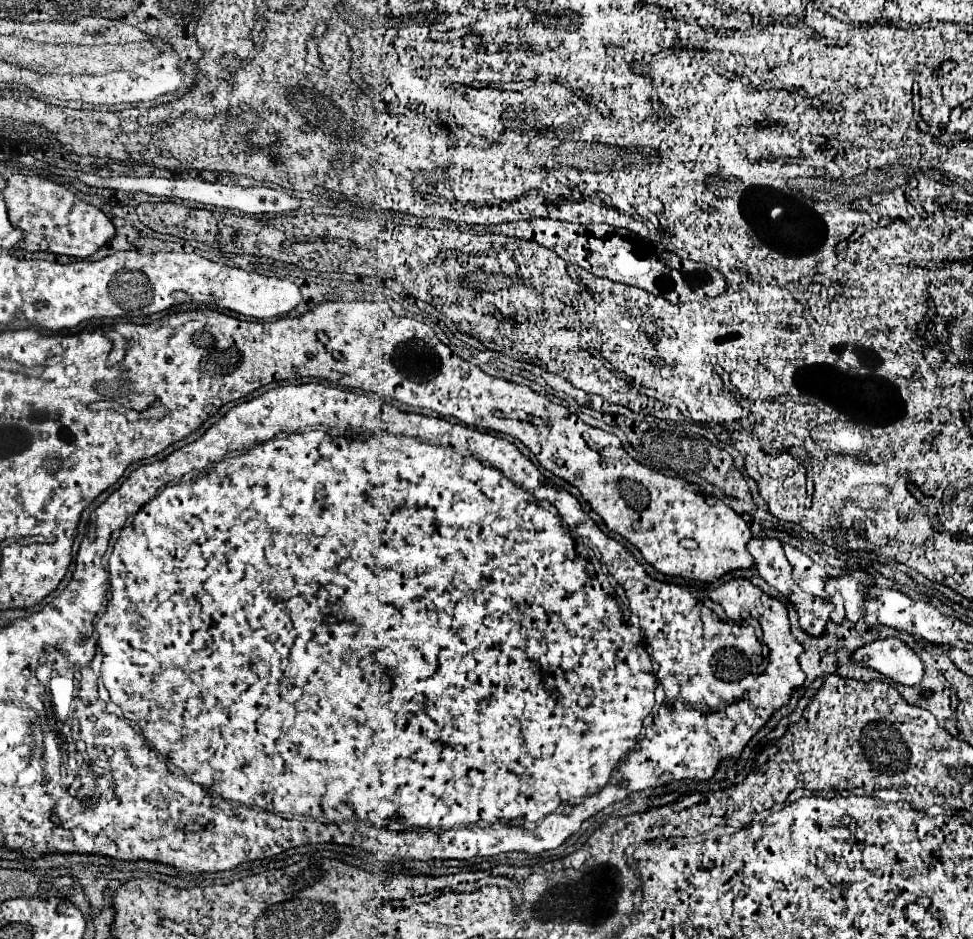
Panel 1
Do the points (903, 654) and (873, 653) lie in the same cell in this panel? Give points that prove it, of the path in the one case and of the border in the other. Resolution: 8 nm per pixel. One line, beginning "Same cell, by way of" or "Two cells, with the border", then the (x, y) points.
Same cell, by way of (890, 660)

